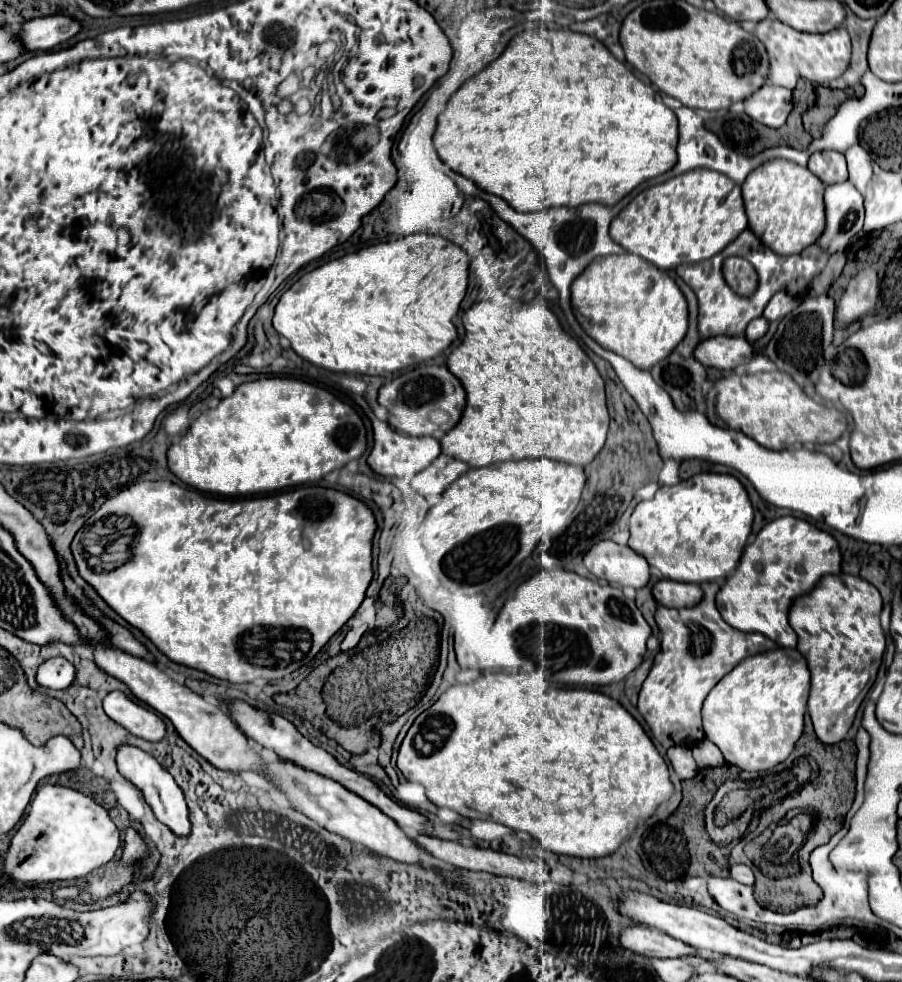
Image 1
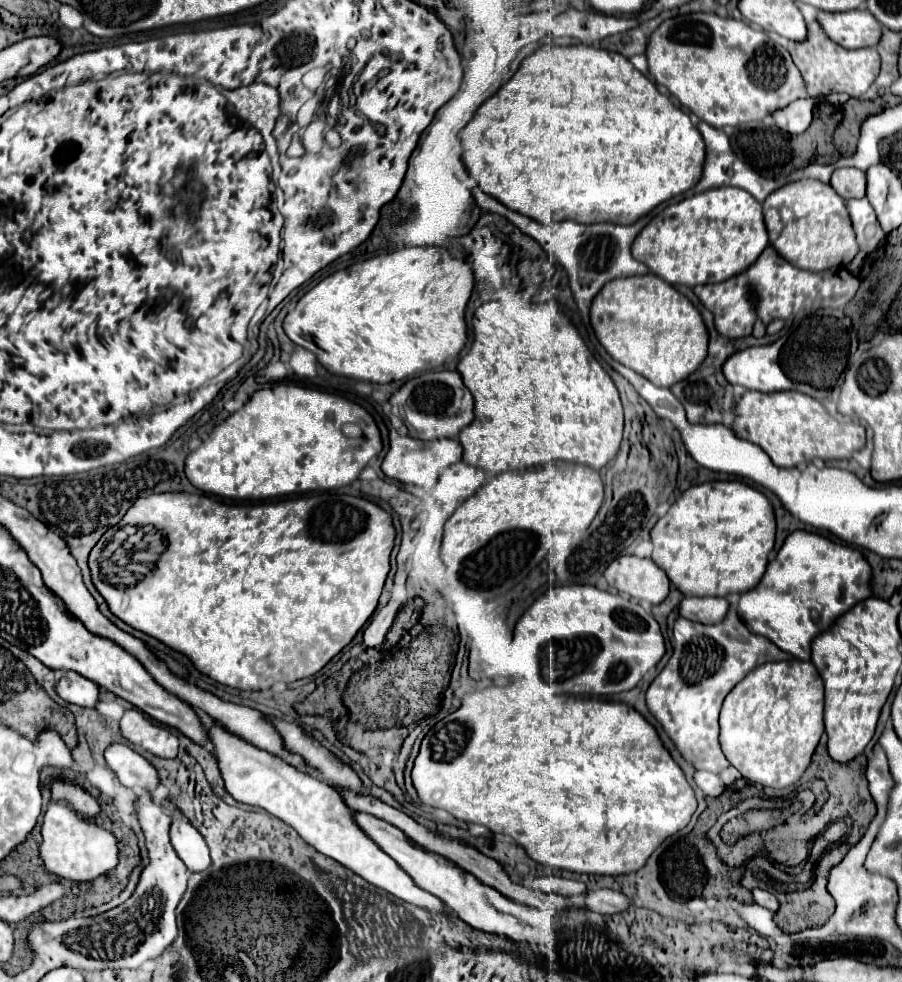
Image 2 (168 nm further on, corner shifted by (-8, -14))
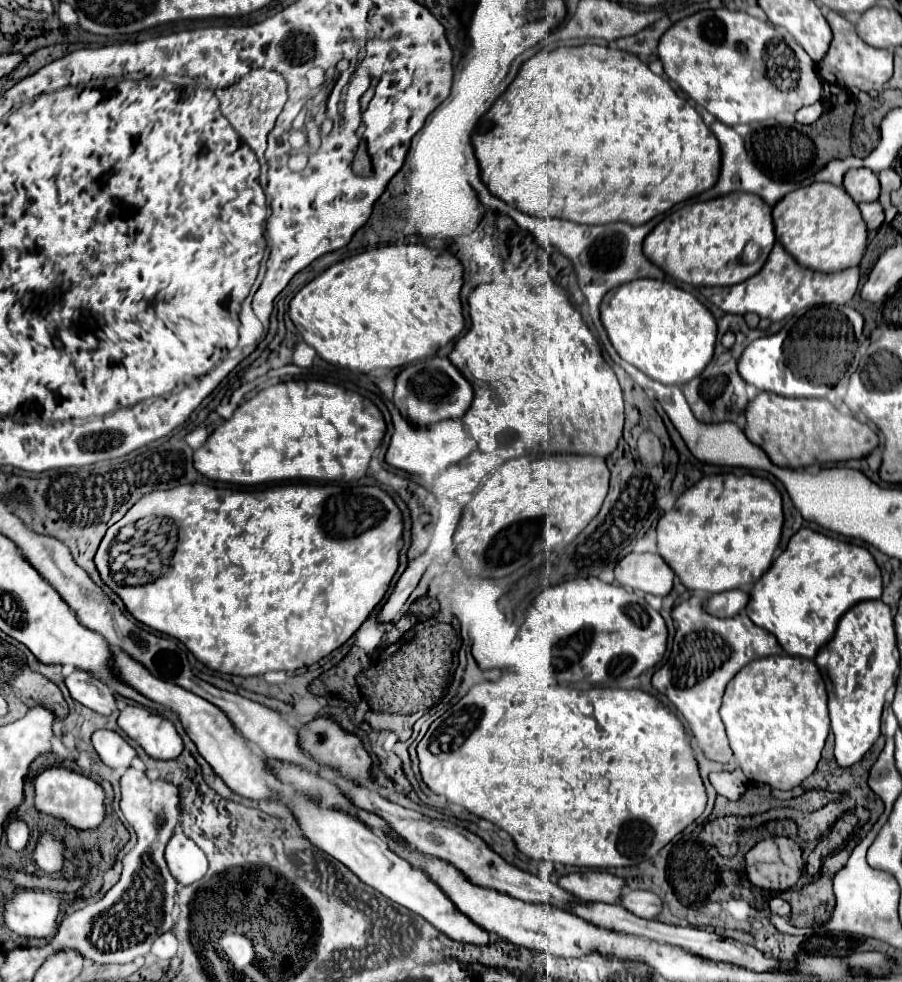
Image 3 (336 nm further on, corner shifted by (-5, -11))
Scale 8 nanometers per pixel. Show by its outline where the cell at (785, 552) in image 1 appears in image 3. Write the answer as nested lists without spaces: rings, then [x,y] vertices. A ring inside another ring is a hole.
[[[799,529],[787,543],[787,549],[773,561],[767,573],[753,585],[749,591],[749,603],[745,607],[747,617],[761,629],[773,633],[779,645],[795,657],[813,659],[821,645],[825,645],[835,629],[837,621],[843,613],[847,613],[853,605],[865,599],[879,599],[881,597],[881,571],[865,547],[845,543],[839,539],[831,539],[823,533],[813,529]]]

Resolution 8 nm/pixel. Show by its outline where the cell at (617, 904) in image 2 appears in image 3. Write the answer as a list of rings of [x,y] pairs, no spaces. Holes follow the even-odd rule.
[[[623,891],[619,905],[643,919],[651,919],[663,909],[661,899],[651,891]]]

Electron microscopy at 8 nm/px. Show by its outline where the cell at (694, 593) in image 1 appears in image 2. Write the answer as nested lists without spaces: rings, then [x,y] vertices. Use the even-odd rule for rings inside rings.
[[[684,598],[680,602],[680,616],[702,624],[718,624],[724,620],[730,602],[726,598]]]

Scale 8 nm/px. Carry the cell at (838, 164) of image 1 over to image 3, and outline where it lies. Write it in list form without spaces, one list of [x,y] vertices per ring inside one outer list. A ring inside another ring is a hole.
[[[849,169],[843,177],[843,187],[855,203],[877,201],[879,197],[879,179],[871,169]]]

